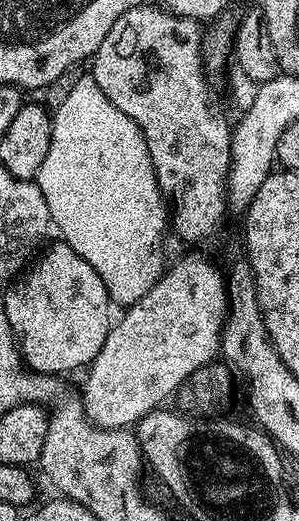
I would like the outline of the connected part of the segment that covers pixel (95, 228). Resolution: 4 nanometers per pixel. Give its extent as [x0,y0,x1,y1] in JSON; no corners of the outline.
[36,77,168,308]

